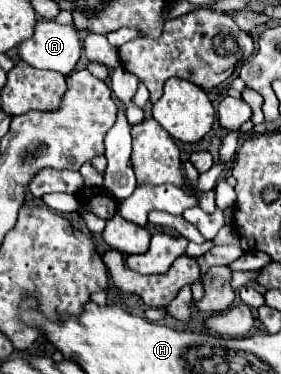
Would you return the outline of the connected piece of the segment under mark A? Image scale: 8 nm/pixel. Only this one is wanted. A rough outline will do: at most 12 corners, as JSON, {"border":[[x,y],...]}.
{"border":[[40,19],[16,49],[28,65],[68,75],[82,53],[74,25]]}

